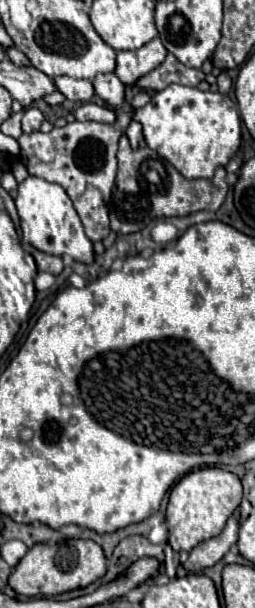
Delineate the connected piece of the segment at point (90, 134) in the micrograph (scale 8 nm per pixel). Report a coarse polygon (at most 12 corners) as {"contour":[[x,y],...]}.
{"contour":[[75,120],[19,138],[29,174],[63,186],[93,242],[109,234],[113,124]]}

